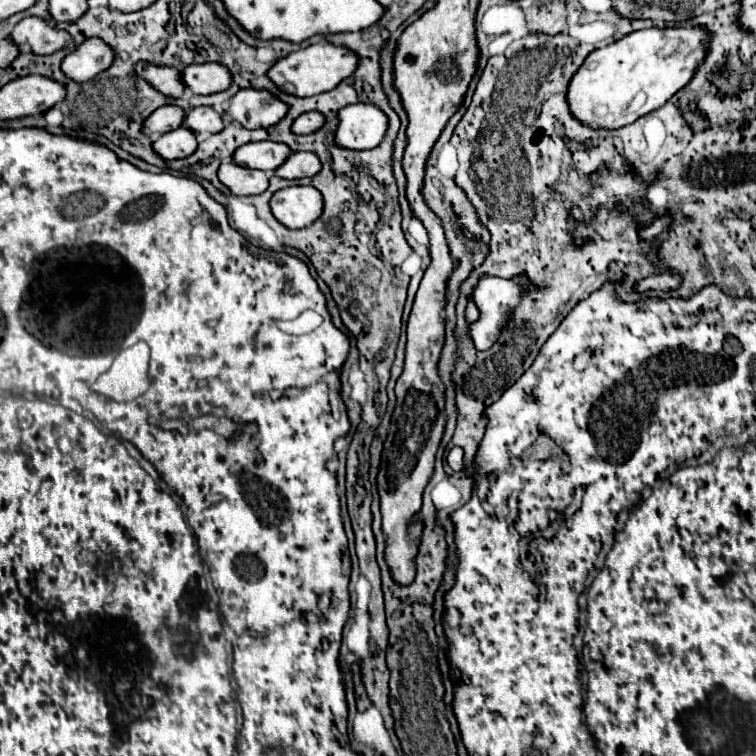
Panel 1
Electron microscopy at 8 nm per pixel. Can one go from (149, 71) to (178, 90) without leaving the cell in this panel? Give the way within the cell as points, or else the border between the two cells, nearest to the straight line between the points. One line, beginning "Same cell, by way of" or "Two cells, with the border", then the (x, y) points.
Same cell, by way of (165, 77)

